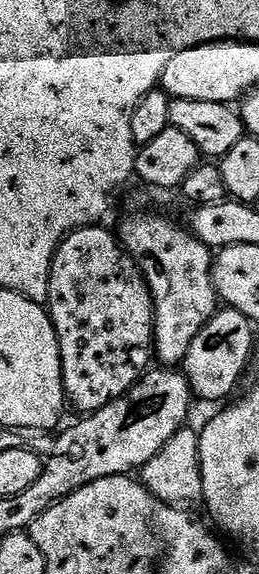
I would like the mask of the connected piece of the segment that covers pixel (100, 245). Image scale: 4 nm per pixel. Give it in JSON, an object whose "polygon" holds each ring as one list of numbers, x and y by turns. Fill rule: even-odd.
{"polygon":[[105,226,76,228,57,248,49,279,49,303,47,311,55,326,61,351,61,369,65,394,81,414,97,412,103,406,125,396,154,363,153,309,142,277,138,261,121,246,120,239,113,236]]}

